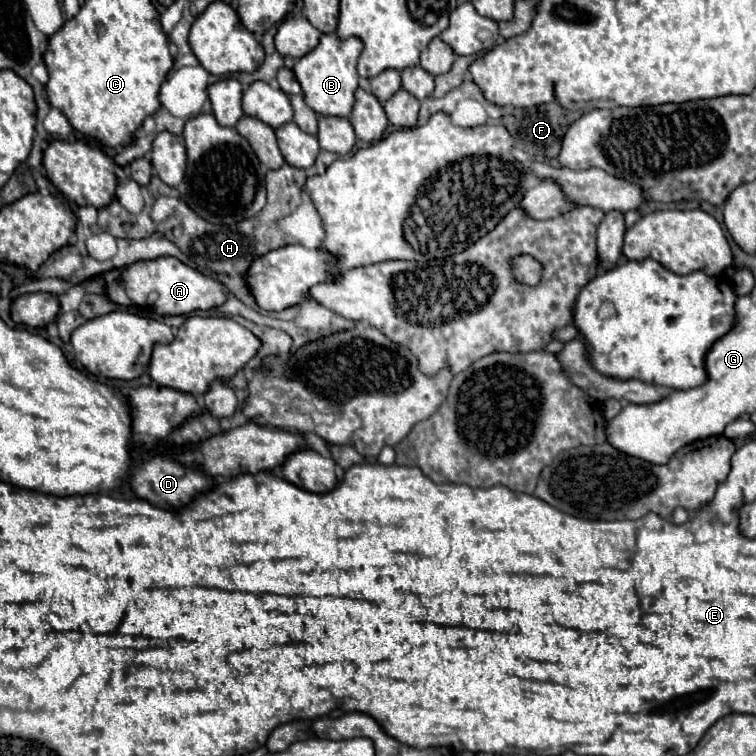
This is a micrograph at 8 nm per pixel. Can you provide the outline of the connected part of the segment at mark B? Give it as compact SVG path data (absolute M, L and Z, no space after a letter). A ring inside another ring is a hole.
M323 34L319 46L311 50L307 56L299 58L293 72L303 88L303 98L309 108L323 116L339 116L347 118L353 110L353 92L357 90L357 58L363 50L363 42L359 38L339 40L337 34Z

